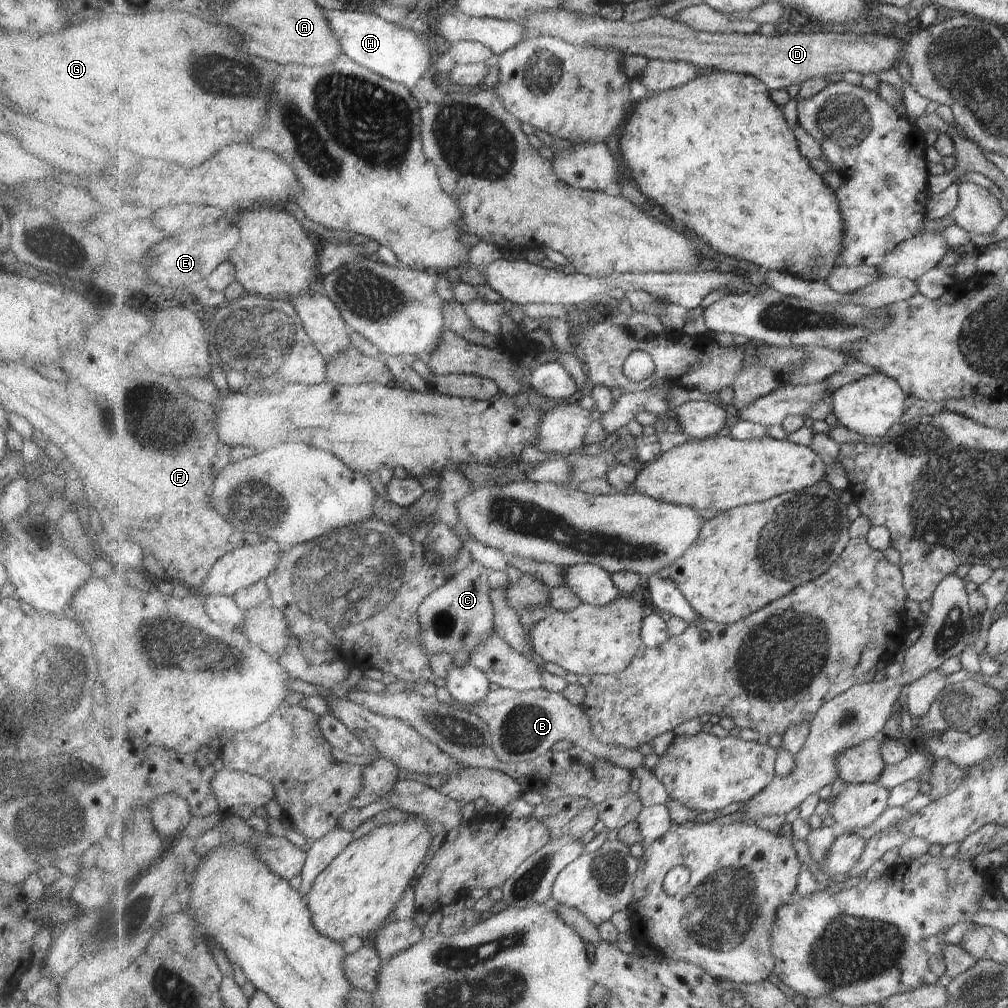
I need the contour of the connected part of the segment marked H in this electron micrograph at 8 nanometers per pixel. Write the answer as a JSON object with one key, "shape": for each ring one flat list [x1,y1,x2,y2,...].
{"shape":[[325,9,329,26,341,43,345,55,361,66,376,71,389,80,405,85,410,91,431,70,429,46,419,40,408,22,393,26,391,22,371,13]]}

